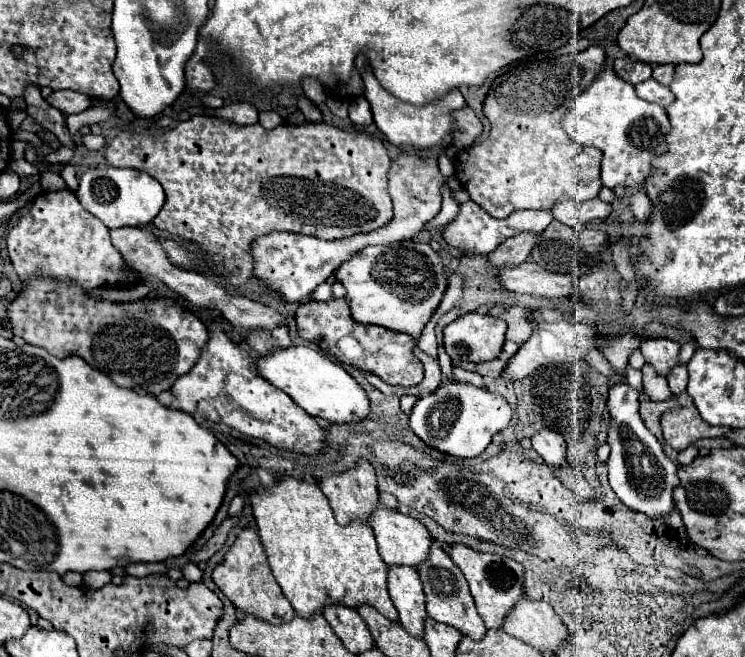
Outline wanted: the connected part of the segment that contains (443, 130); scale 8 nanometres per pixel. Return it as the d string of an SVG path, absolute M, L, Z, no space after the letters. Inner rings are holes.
M369 68L363 72L363 86L365 86L365 98L371 104L371 112L377 128L385 134L385 138L393 146L401 150L407 150L407 148L431 150L431 148L445 146L447 136L451 138L453 126L455 126L451 112L461 110L465 106L465 98L461 96L459 90L451 90L447 98L441 98L441 102L433 102L429 106L409 106L407 102L401 102L393 98L389 92L385 92Z

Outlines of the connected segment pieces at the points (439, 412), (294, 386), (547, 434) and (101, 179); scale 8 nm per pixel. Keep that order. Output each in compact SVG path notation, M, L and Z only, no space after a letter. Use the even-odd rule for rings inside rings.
M447 382L415 402L409 426L429 446L459 458L473 458L485 452L491 438L509 426L511 416L513 408L503 394L495 394L469 382Z
M275 348L267 356L257 356L255 368L261 378L287 392L299 408L315 418L323 418L327 422L355 422L369 414L369 398L363 388L339 364L313 348Z
M545 428L531 438L533 450L543 458L547 466L561 466L567 460L567 446L561 440L561 434Z
M97 166L87 168L79 180L77 198L81 206L97 216L107 228L123 228L123 226L135 226L143 228L151 224L155 214L163 208L165 192L161 190L161 184L151 178L149 174L133 168L113 168L113 166Z

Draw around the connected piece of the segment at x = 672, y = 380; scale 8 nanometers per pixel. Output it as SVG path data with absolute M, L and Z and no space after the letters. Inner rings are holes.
M681 364L681 366L675 366L675 368L669 372L667 380L669 380L669 388L671 388L673 396L683 394L685 388L687 388L687 370L685 370L685 366L683 366L683 364Z

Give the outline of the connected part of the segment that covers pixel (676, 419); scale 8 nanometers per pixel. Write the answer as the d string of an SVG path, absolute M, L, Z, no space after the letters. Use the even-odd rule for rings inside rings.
M673 408L661 414L661 428L665 444L675 450L683 450L689 444L701 438L715 438L729 432L725 426L709 426L699 414L697 408Z

